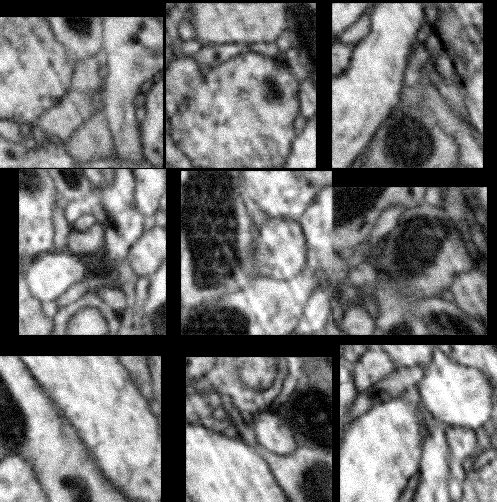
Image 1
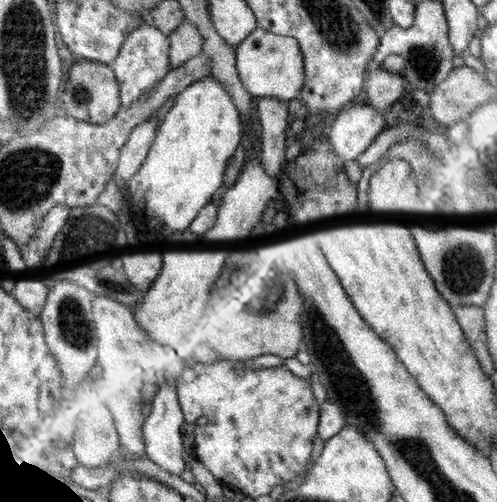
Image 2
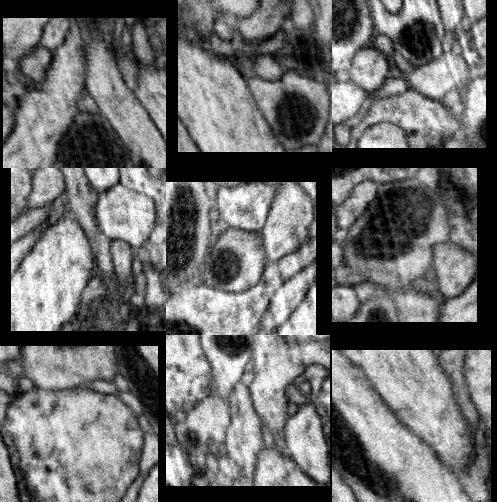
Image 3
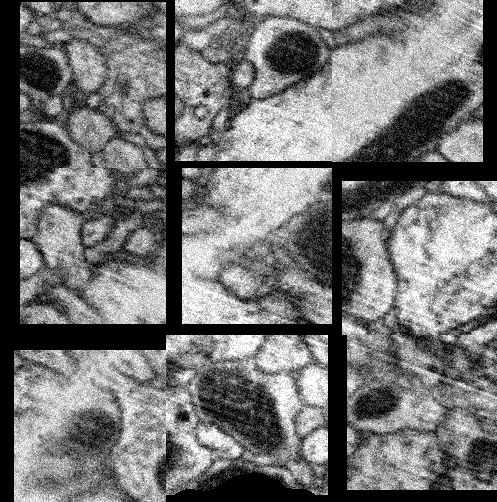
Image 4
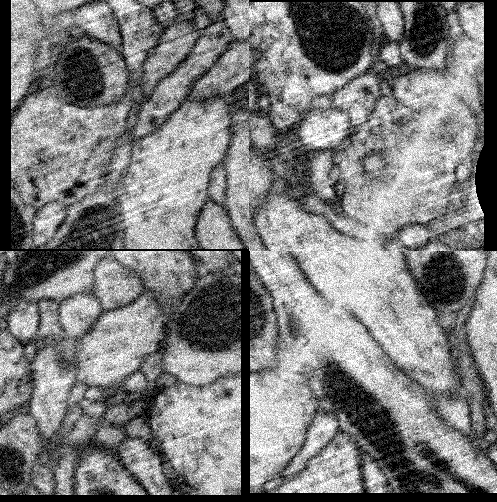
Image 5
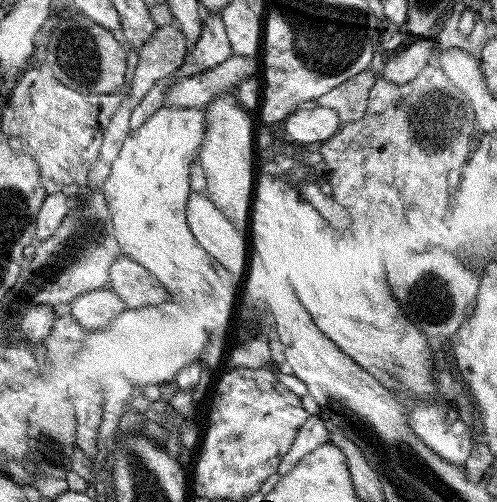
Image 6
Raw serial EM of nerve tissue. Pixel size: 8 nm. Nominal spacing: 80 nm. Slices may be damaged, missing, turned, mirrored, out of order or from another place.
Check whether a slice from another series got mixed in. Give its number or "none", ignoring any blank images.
none

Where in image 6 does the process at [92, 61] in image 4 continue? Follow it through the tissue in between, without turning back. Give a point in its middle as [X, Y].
[409, 65]

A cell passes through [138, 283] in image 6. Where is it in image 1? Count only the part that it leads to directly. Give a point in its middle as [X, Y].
[473, 291]

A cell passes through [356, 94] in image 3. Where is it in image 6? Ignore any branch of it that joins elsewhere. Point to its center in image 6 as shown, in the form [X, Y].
[312, 124]

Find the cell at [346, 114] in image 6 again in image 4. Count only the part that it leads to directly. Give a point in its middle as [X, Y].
[91, 129]

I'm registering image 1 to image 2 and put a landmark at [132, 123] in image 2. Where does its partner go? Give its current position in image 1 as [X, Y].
[318, 273]

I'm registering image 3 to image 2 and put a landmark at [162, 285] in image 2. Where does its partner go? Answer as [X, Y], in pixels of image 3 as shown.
[21, 139]

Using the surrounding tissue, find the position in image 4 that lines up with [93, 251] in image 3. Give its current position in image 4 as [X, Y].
[102, 257]

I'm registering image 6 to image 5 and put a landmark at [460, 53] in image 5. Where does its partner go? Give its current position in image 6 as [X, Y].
[457, 15]

